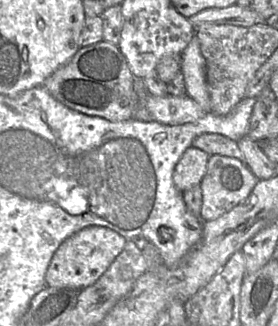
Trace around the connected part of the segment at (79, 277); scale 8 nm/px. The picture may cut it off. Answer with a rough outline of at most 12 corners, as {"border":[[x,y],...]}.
{"border":[[88,227],[55,251],[48,287],[94,284],[125,246],[105,227]]}

